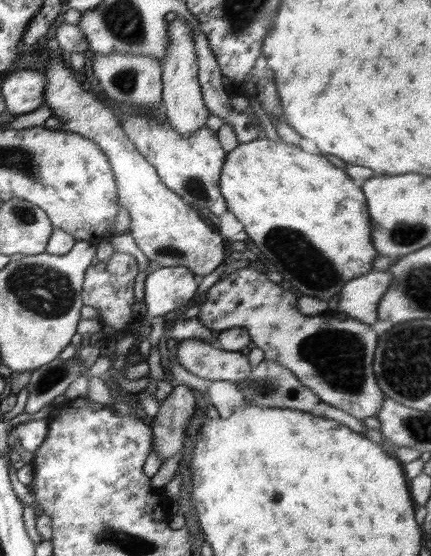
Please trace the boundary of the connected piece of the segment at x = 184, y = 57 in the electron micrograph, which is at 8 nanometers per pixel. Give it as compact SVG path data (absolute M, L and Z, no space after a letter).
M178 16L168 24L170 44L162 60L162 105L166 108L166 122L182 138L190 138L196 130L206 126L210 111L206 106L198 80L198 56L192 42L191 29L183 17Z

